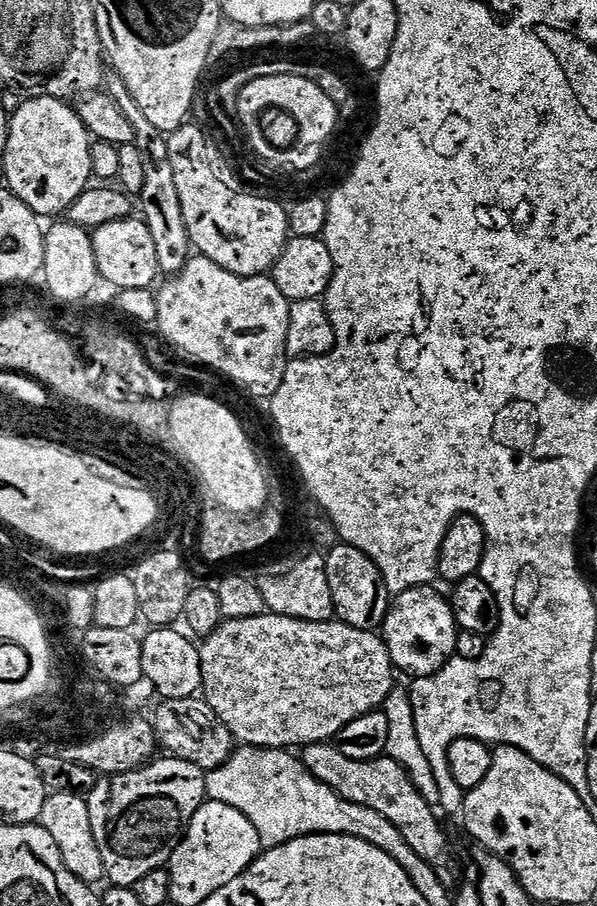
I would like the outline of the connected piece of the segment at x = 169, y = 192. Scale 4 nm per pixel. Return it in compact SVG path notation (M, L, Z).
M113 75L107 81L106 92L120 107L122 114L130 118L130 126L134 126L136 131L135 144L143 152L145 164L145 186L138 195L139 203L144 203L142 219L154 238L159 271L164 274L175 274L188 265L194 255L194 249L190 242L190 234L186 230L186 218L182 218L182 202L178 202L178 185L174 183L174 166L170 166L170 150L165 133L160 132L154 126L154 122L146 118L146 114L142 114L138 102L134 102L130 90L126 90L120 76Z

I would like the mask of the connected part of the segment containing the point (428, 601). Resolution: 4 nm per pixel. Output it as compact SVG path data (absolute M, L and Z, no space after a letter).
M408 586L399 593L400 596L391 601L388 606L388 613L382 625L384 644L392 659L393 669L402 671L408 678L419 678L422 676L433 676L438 670L447 666L448 660L456 656L456 619L452 613L452 605L449 597L440 592L435 592L435 587L425 586L416 588Z

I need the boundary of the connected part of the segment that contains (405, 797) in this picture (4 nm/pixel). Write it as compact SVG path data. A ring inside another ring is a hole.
M335 743L309 744L303 749L302 763L304 768L330 790L337 792L342 798L354 802L358 806L366 806L370 810L378 810L382 818L394 822L398 834L406 838L406 846L418 854L427 864L431 864L441 883L452 886L456 876L447 868L448 836L435 816L434 808L427 804L424 797L415 788L414 782L398 762L387 758L370 761L355 761L346 758L337 750Z

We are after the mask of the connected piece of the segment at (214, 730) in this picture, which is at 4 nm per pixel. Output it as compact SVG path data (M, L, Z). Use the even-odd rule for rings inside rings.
M193 698L190 700L161 699L156 708L156 717L150 723L156 729L159 747L164 748L169 757L194 762L205 774L213 772L232 757L234 738L230 730L216 717L207 700Z

